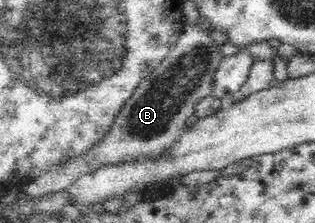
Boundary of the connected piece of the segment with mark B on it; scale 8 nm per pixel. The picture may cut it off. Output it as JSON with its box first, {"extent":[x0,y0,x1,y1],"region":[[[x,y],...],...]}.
{"extent":[19,24,223,201],"region":[[[186,24],[168,57],[149,77],[140,81],[134,94],[118,109],[108,133],[104,133],[104,137],[100,137],[86,153],[55,162],[48,169],[26,177],[19,191],[36,201],[48,193],[67,190],[80,176],[96,171],[100,165],[157,155],[170,149],[187,129],[186,119],[194,114],[196,103],[212,94],[214,73],[223,57],[220,48],[212,35],[204,34],[196,24]]]}

